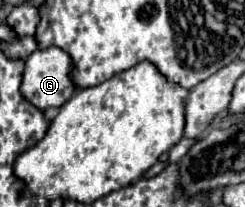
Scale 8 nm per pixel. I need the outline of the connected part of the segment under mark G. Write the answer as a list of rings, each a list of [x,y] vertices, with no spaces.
[[[58,47],[34,51],[26,59],[20,91],[40,111],[60,107],[74,93],[70,69],[72,63],[66,51]]]

